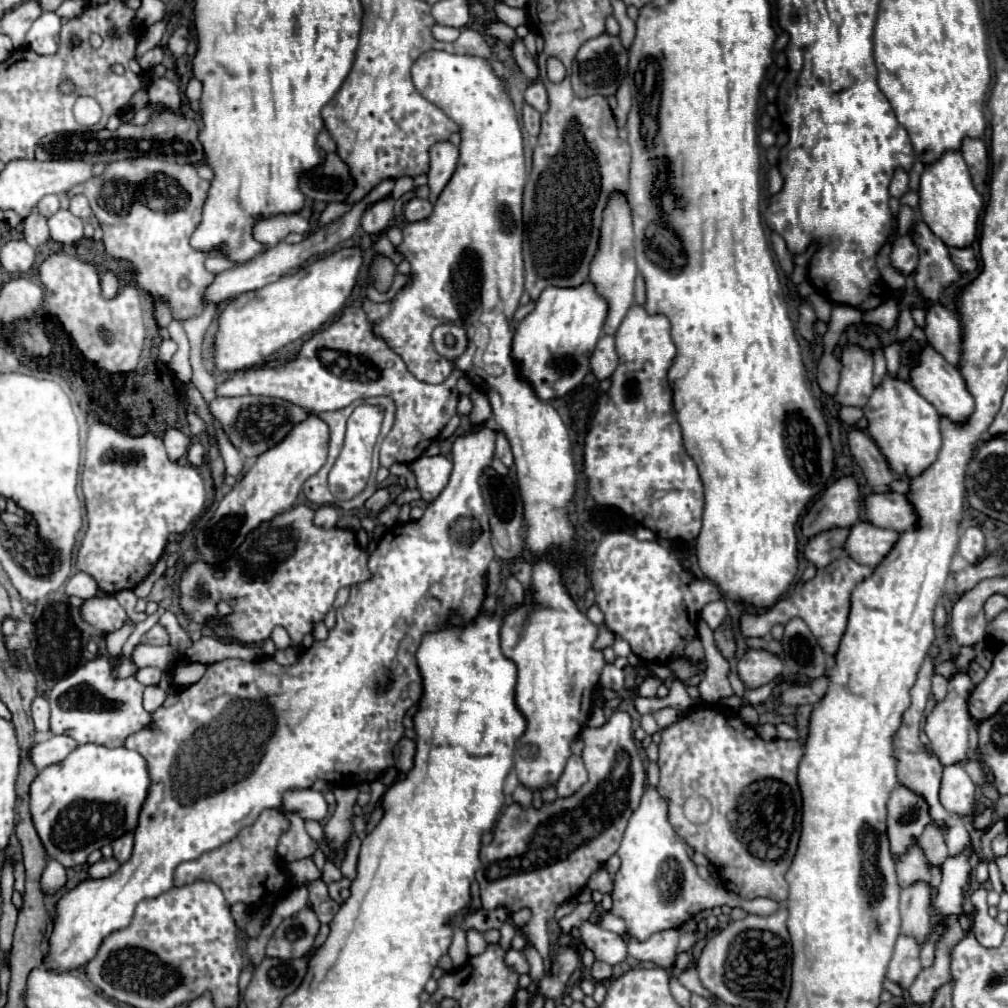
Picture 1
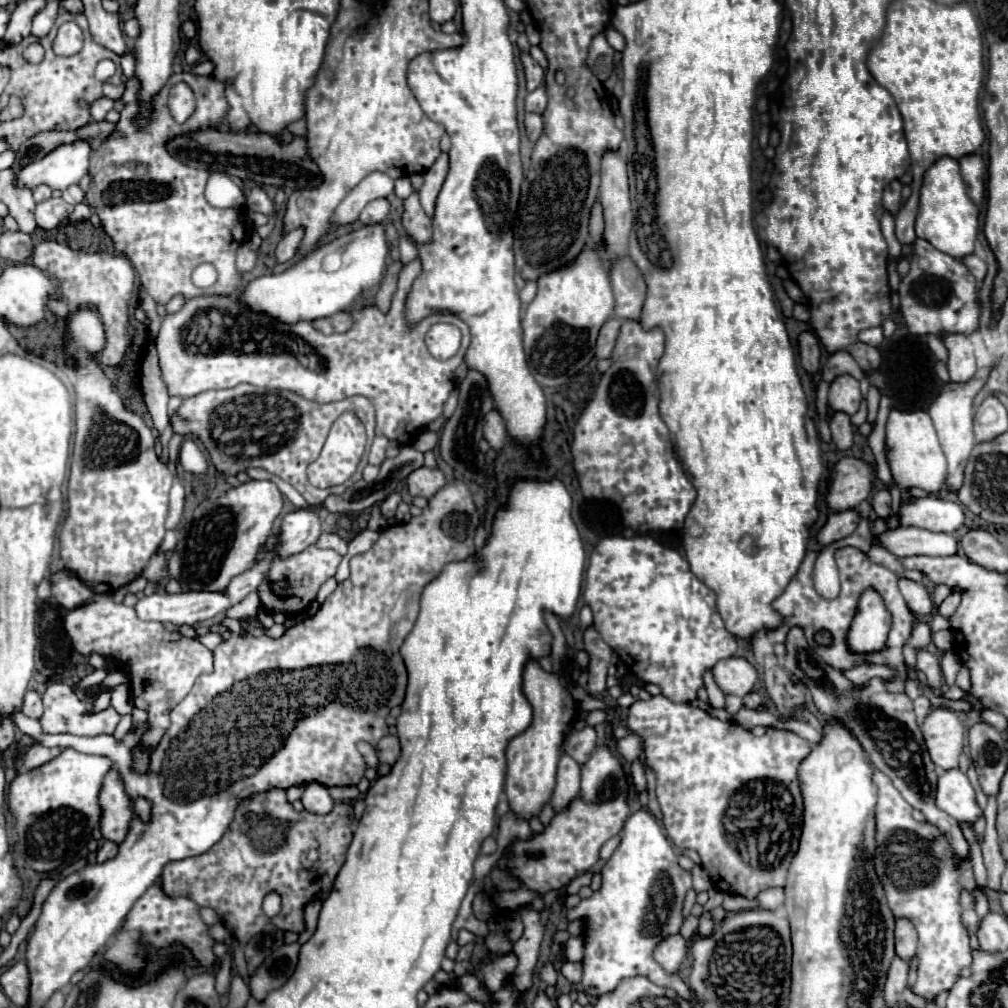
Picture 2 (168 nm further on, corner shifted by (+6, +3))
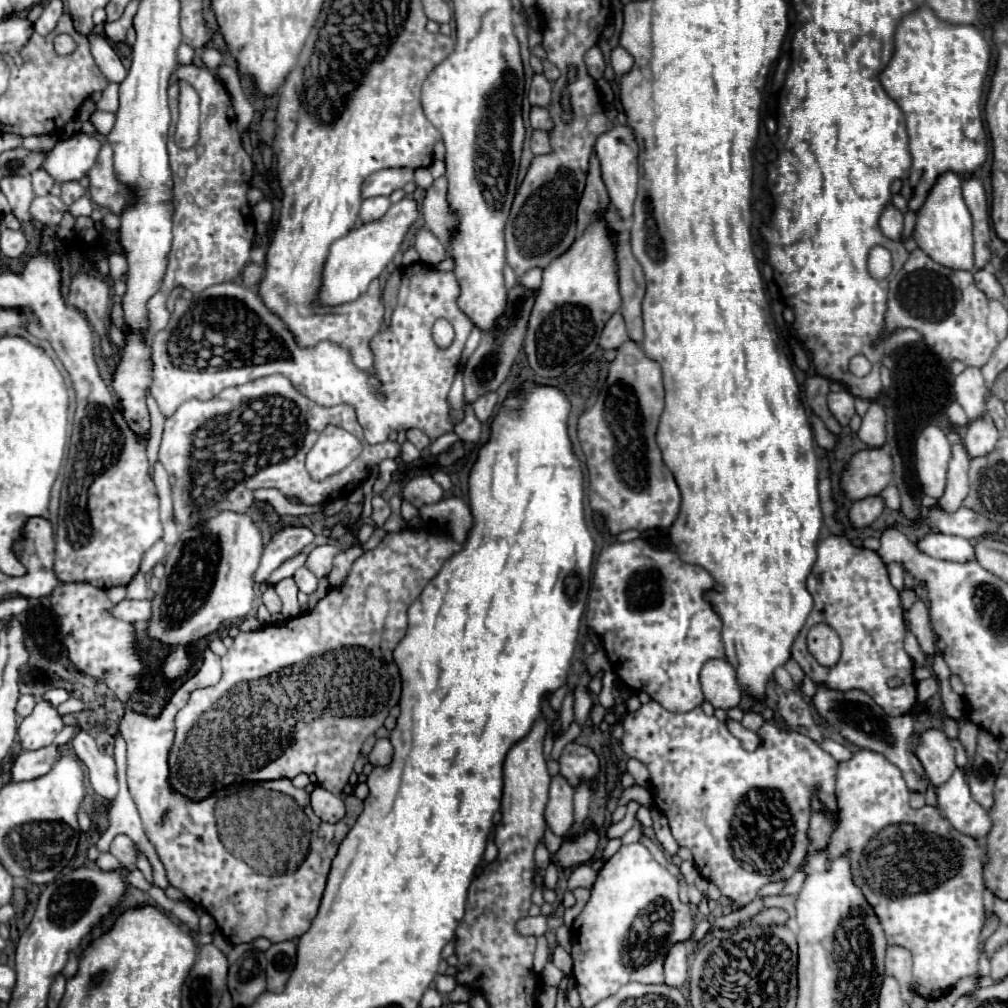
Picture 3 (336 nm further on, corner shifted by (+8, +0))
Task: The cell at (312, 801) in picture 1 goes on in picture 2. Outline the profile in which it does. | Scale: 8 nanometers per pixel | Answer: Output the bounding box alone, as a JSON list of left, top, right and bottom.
[301,782,335,814]

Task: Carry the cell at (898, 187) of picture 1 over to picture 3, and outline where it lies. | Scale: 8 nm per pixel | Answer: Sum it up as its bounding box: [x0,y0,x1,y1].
[879,203,903,241]

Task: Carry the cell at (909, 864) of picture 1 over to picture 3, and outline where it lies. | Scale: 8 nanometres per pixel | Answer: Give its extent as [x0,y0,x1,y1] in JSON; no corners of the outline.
[829,751,987,999]

